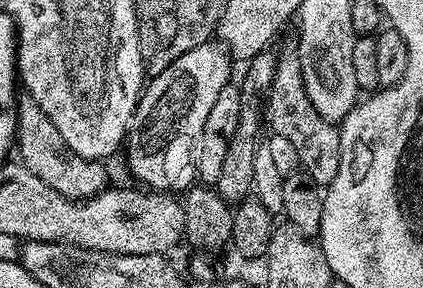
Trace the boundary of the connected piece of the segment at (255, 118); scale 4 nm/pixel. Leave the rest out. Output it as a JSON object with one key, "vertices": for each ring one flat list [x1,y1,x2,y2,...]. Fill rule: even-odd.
{"vertices":[[268,49,254,55,246,64,244,83,241,83,243,100,241,101,241,117,237,121,237,130,229,137,229,149,225,153,225,161,221,165,221,177,213,185,215,190,227,203,235,205,252,194,253,157,255,148,260,146,259,126,264,126,265,119,261,114,261,93,271,90,271,82,275,76,276,52],[260,91,260,95,259,95]]}

